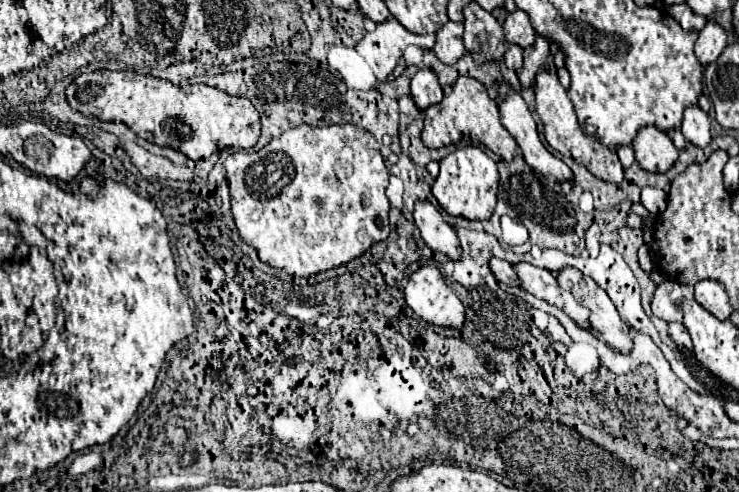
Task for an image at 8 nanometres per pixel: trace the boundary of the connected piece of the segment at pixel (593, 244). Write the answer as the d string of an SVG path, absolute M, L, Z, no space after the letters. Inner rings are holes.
M593 224L587 232L585 232L585 242L587 242L587 250L589 256L595 258L599 254L599 238L601 238L601 230L597 224Z

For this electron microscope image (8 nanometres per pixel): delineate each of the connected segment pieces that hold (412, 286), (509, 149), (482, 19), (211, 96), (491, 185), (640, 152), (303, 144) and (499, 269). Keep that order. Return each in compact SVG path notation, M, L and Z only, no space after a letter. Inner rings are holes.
M421 266L417 272L413 272L403 292L407 306L421 320L437 326L461 328L465 308L455 292L447 286L437 266Z
M461 76L439 104L433 104L425 110L425 124L421 130L421 140L427 148L441 148L447 144L459 144L467 140L481 142L491 152L501 156L503 160L511 160L517 148L517 142L513 140L513 136L505 130L505 126L499 120L497 102L487 94L487 88L481 82L469 76Z
M469 2L463 8L463 16L465 48L475 58L475 62L483 64L501 60L509 44L503 36L501 24L493 18L493 14L483 10L477 2Z
M97 70L91 74L79 74L67 88L67 100L69 100L71 108L75 108L77 112L81 112L85 116L95 116L105 122L123 122L137 136L141 136L153 144L179 150L191 160L205 160L213 152L221 152L225 148L253 148L261 134L261 118L259 118L255 106L247 98L225 94L223 90L211 88L207 84L175 86L169 80L161 80L161 78L147 76L147 74Z
M479 146L457 148L439 164L441 172L431 190L439 206L451 216L463 216L467 220L489 220L497 202L495 196L499 186L499 172L497 164L485 154L485 150L481 150Z
M645 126L637 132L633 150L639 166L649 172L667 172L677 160L677 148L671 138L655 126Z
M307 124L295 126L287 132L283 132L279 138L273 138L267 146L263 146L257 152L241 150L241 152L229 154L225 158L225 168L227 168L229 188L231 188L231 212L233 212L233 218L235 218L235 224L237 224L237 230L239 230L241 238L257 250L261 262L267 262L275 268L281 268L287 274L311 276L311 274L317 274L317 272L337 268L341 264L351 262L353 258L365 254L373 244L377 244L377 242L381 242L389 236L389 218L387 216L389 216L391 204L389 204L389 198L385 196L385 188L387 188L387 182L389 182L389 172L387 172L383 156L379 152L377 140L365 128L359 128L359 126L353 126L353 124L333 124L333 126L321 126L321 128L307 126Z
M491 258L489 260L489 268L491 268L493 276L497 278L497 282L507 284L507 286L519 286L519 278L513 272L513 266L509 262L499 260L499 258Z

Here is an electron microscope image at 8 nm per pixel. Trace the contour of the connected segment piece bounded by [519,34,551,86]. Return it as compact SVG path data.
M537 34L535 42L523 50L525 62L523 62L523 74L519 76L519 80L527 80L527 86L533 84L535 74L547 64L547 60L549 60L549 46L551 46L551 40Z

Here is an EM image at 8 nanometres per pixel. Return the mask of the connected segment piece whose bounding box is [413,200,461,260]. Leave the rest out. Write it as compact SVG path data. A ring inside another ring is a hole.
M417 200L413 216L415 216L415 224L429 248L443 252L451 260L459 260L461 244L459 244L457 234L443 220L441 212L429 200Z

